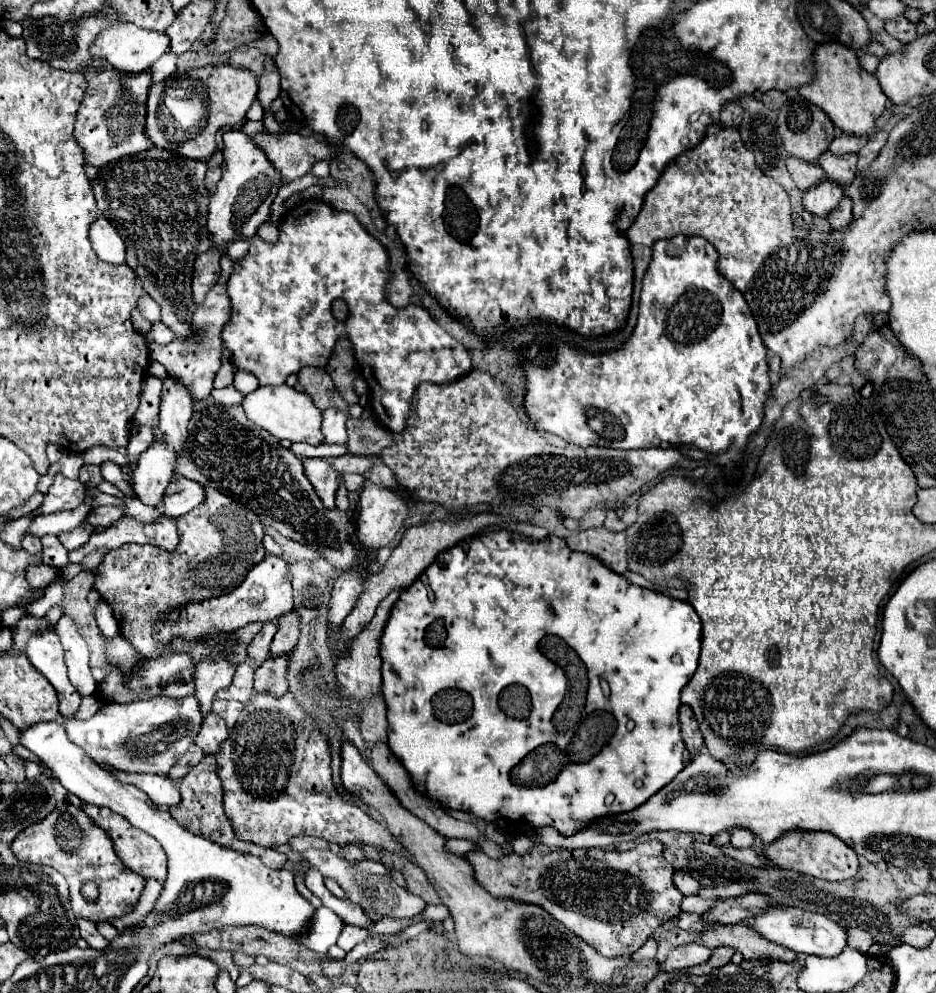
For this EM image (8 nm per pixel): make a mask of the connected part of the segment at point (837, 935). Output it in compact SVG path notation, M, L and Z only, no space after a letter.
M769 906L767 910L759 912L755 918L749 918L749 926L753 926L753 930L757 930L763 938L777 942L785 948L795 950L799 956L809 956L809 954L817 954L817 956L837 956L841 954L849 944L847 944L847 930L823 916L817 914L813 910L803 910L803 908L793 908L793 906Z

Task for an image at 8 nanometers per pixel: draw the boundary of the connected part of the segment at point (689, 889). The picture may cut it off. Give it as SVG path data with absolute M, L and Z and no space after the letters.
M675 870L673 882L675 882L675 886L677 886L685 896L693 896L693 894L697 894L697 890L701 888L701 884L699 884L693 876L689 876L689 874L681 872L681 870Z

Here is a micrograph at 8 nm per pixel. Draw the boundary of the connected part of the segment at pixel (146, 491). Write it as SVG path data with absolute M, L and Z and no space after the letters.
M155 440L153 446L139 456L137 468L133 472L135 494L147 506L159 506L163 492L173 474L175 452L165 444Z

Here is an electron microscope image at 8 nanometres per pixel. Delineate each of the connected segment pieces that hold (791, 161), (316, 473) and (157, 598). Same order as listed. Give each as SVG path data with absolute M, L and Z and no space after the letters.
M793 156L787 158L787 170L799 190L807 190L825 178L823 168L819 164L811 164Z
M307 458L307 460L303 460L303 466L305 466L305 476L313 484L323 506L333 510L335 492L337 492L337 486L341 480L339 480L337 472L331 468L331 462L323 460L323 458Z
M205 488L205 500L203 506L197 506L195 510L183 514L179 518L179 546L175 552L165 552L155 546L141 546L141 544L123 544L117 550L109 550L103 564L95 570L95 584L93 588L101 594L101 598L113 608L113 614L121 626L121 634L137 648L141 656L161 656L161 650L157 644L151 644L153 638L153 618L151 612L157 608L177 608L187 602L199 602L207 598L215 598L221 594L231 592L237 588L247 572L265 558L265 546L263 546L263 524L259 522L257 514L253 510L247 510L245 506L239 506L235 500L225 496L219 490Z

